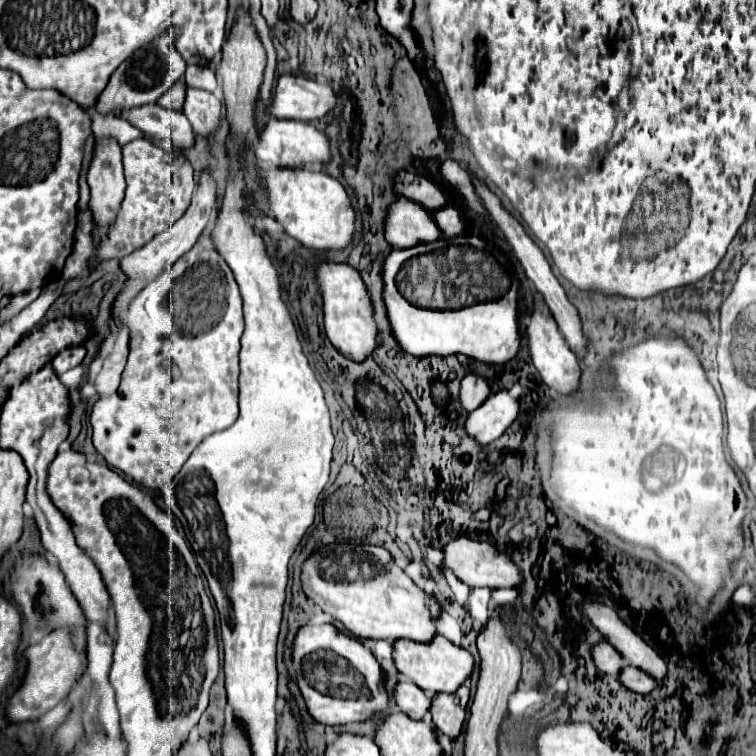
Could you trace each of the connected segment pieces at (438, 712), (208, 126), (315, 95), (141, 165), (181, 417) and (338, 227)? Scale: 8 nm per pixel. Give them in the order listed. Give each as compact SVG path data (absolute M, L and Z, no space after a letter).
M462 685L454 695L436 693L432 697L432 721L440 733L444 733L450 739L456 739L462 733L464 721L466 721L466 705L470 699L470 691L466 685Z
M188 89L184 115L190 119L194 133L210 141L214 131L220 127L224 107L222 107L222 101L214 93L208 93L202 89Z
M280 75L268 111L278 119L320 121L336 109L338 97L330 85L302 75Z
M136 139L124 145L122 155L124 155L122 161L128 187L116 223L107 239L96 241L92 236L94 223L90 210L79 212L72 253L62 269L61 276L64 279L74 279L89 274L104 260L118 259L144 247L158 233L170 229L170 225L174 225L190 207L190 199L194 193L194 169L186 155L176 151L170 153L162 145L150 139Z
M200 241L188 251L184 253L182 259L178 259L174 265L170 265L158 279L154 279L152 283L148 283L130 303L128 307L128 327L130 327L130 355L128 355L128 365L122 373L122 383L118 387L118 391L110 397L102 397L96 401L92 415L90 415L90 423L92 423L92 441L96 451L106 459L106 463L118 471L122 471L124 475L128 475L136 485L142 485L146 489L162 489L164 485L168 485L178 471L182 469L182 465L186 463L186 459L190 457L190 453L200 445L200 441L204 441L204 437L222 431L226 427L230 427L236 419L238 419L238 353L240 353L240 337L244 331L244 319L242 319L242 297L238 291L238 283L232 275L232 269L226 265L224 257L210 247L204 247Z
M310 169L266 171L262 179L270 199L266 213L282 223L290 237L318 251L342 251L354 245L356 211L346 187L338 179L330 177L326 171Z

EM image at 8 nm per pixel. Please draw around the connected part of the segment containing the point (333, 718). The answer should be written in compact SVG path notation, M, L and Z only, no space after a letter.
M304 625L294 639L294 677L310 715L322 725L346 725L376 719L390 703L384 689L384 671L372 651L334 625Z

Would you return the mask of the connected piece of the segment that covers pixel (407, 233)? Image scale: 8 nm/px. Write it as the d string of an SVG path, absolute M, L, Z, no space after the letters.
M400 199L388 211L386 241L396 249L438 241L440 233L432 215L434 211L426 209L424 205L418 205L410 199Z

